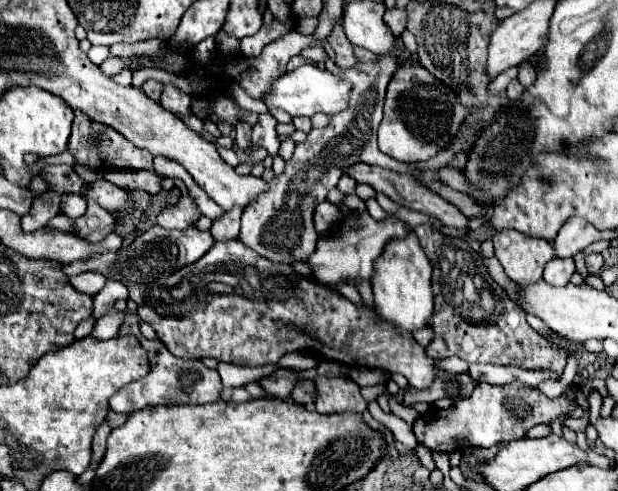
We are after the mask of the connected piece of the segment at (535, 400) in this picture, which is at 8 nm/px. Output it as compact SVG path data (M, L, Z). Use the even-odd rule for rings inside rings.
M520 381L508 385L478 383L470 397L456 401L450 409L434 409L420 415L414 423L414 435L418 443L426 445L428 449L444 453L452 453L460 447L492 447L496 443L522 439L530 427L550 423L560 415L574 413L576 407L578 405L570 401L566 395L550 399L536 387L524 385Z

